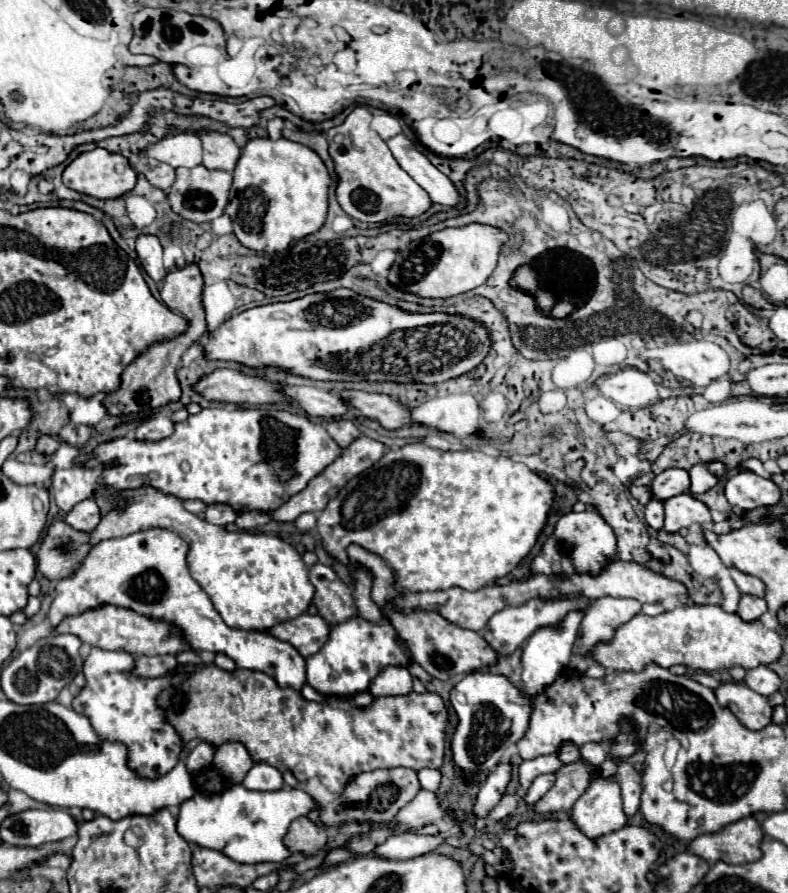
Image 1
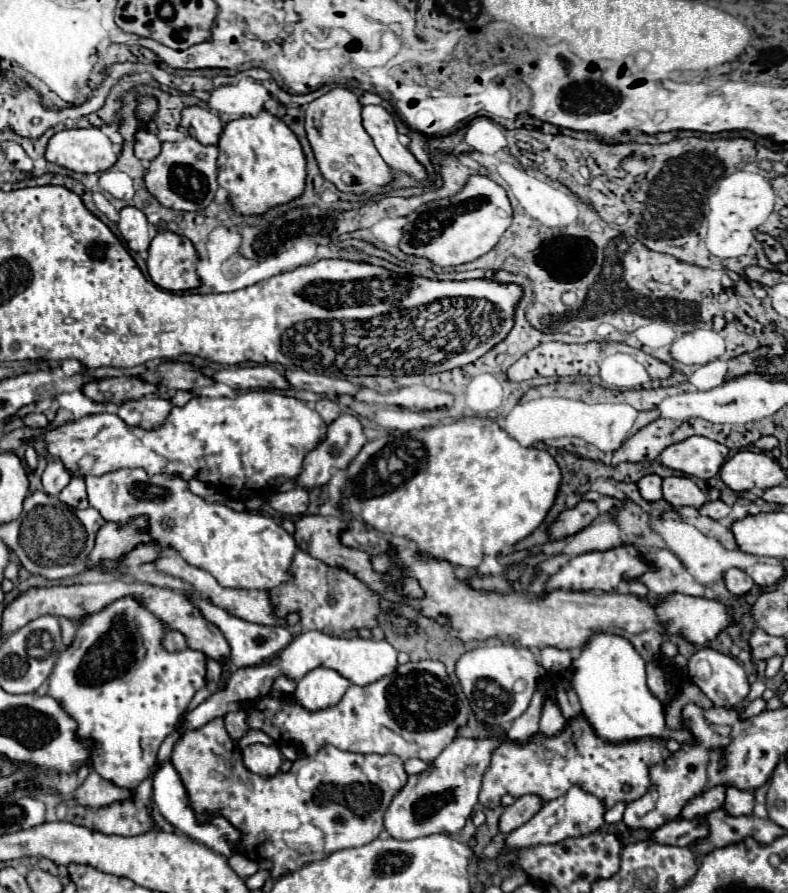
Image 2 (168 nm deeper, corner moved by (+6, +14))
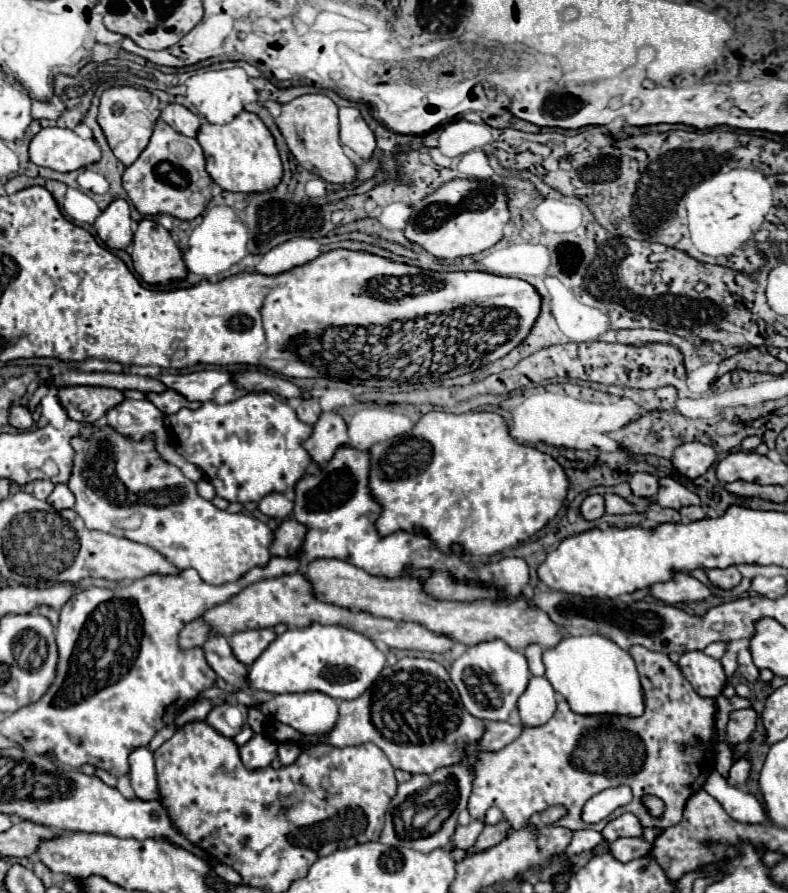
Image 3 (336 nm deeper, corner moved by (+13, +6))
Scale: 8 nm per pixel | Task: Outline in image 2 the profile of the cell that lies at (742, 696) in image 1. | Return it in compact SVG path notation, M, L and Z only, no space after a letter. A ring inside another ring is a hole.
M708 646L688 658L688 676L714 706L734 706L750 692L744 666L736 658Z

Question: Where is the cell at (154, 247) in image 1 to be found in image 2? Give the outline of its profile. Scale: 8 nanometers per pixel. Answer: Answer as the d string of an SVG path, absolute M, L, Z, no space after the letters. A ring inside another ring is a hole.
M124 206L120 210L120 220L118 220L118 230L122 238L126 240L128 248L134 252L146 252L150 246L150 234L148 234L148 222L146 216L134 208L134 206Z

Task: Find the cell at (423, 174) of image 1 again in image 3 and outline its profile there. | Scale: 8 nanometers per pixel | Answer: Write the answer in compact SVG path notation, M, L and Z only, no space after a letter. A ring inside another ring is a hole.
M341 108L341 144L355 150L363 160L369 160L377 148L377 140L357 108Z

